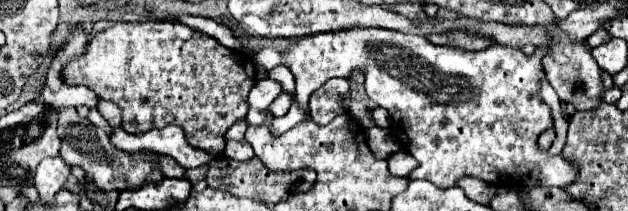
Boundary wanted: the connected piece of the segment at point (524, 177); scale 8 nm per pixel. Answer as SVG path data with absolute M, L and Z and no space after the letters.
M350 28L296 38L286 52L262 48L256 54L256 62L266 70L284 64L296 78L298 104L294 104L286 116L272 120L270 132L274 136L282 136L292 126L306 120L304 106L308 104L310 94L324 82L330 78L348 78L352 70L360 68L366 72L368 98L392 114L390 134L418 160L418 168L410 178L430 180L438 188L452 188L464 176L474 176L492 186L504 186L510 190L520 190L520 180L522 190L536 186L564 188L576 182L578 164L566 160L562 154L550 156L538 148L538 136L554 126L550 106L540 98L540 82L546 78L542 68L544 52L548 52L548 48L536 48L532 56L526 56L518 48L500 48L500 44L482 52L466 52L460 48L436 46L428 42L426 36L402 34L386 28Z

